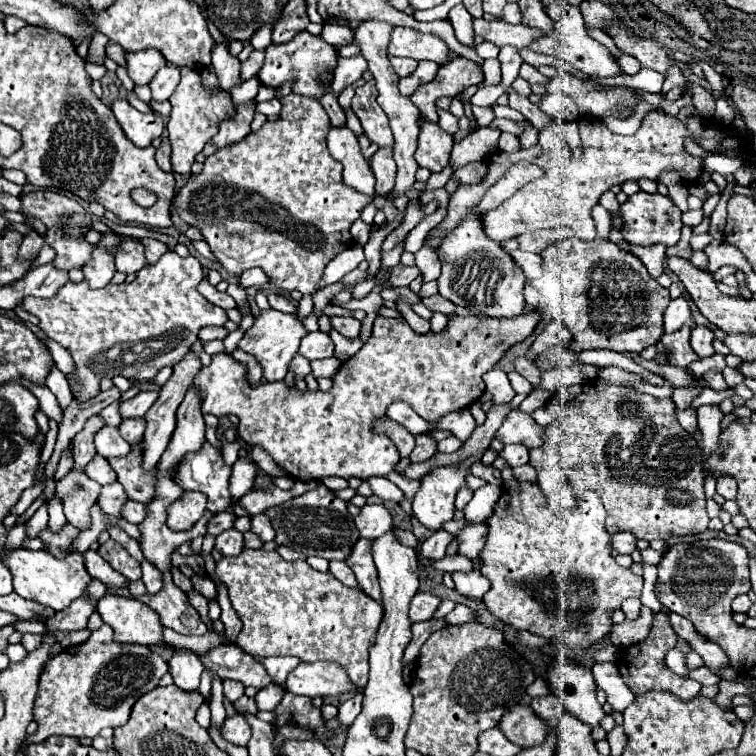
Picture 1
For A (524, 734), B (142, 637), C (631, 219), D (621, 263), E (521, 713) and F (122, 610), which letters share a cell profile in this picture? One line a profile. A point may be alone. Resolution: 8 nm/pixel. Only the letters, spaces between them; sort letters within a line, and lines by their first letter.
A E
B F
C
D

